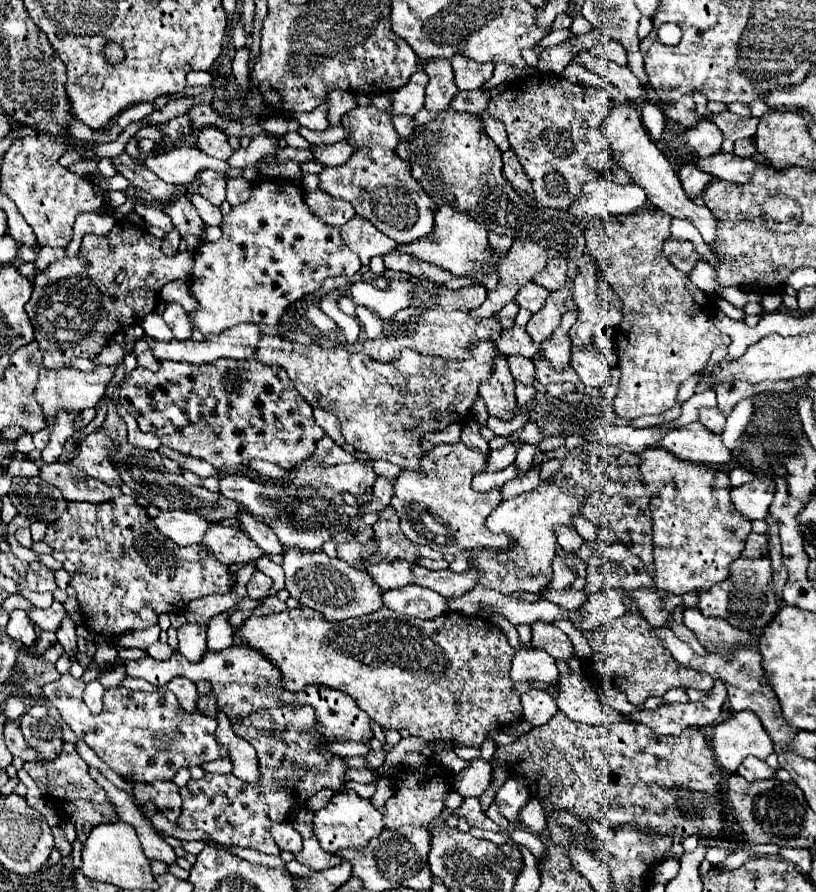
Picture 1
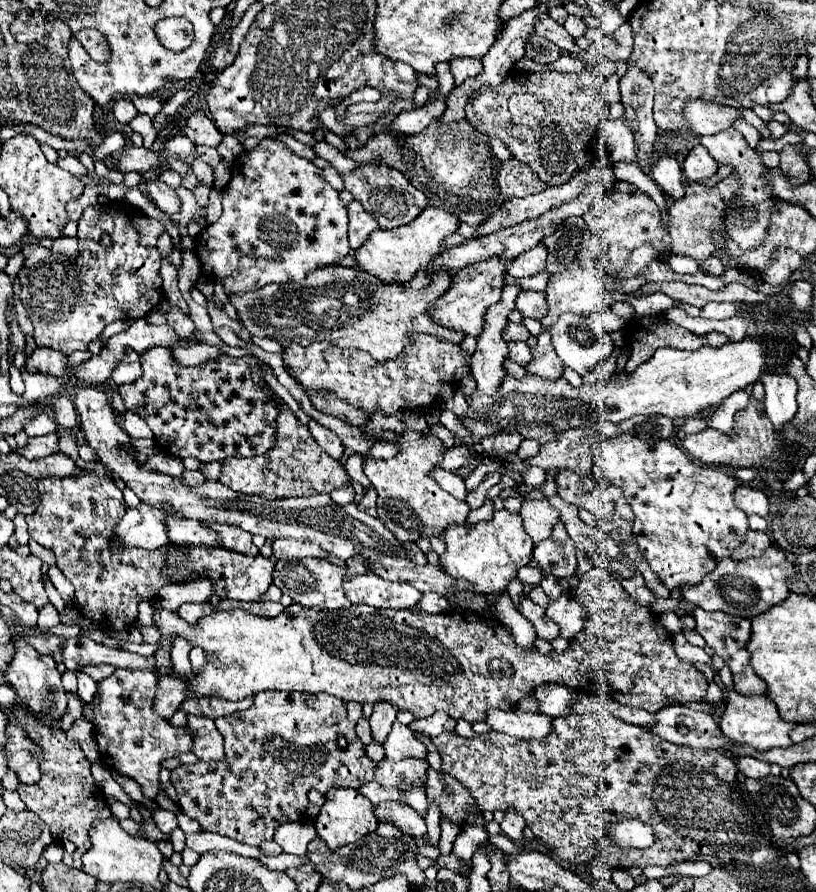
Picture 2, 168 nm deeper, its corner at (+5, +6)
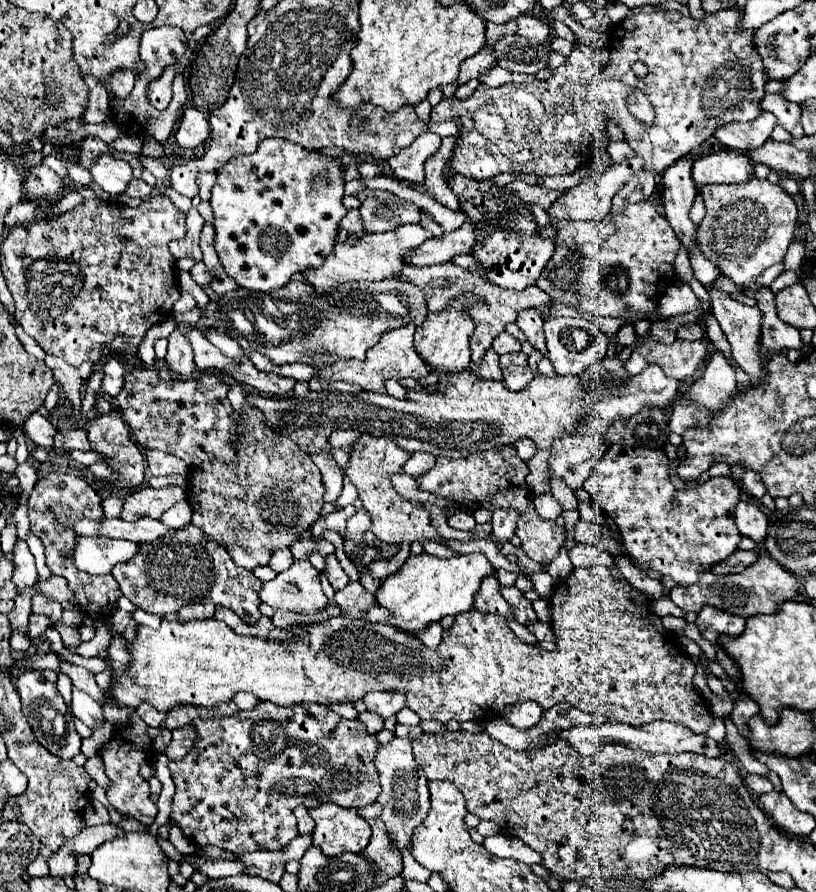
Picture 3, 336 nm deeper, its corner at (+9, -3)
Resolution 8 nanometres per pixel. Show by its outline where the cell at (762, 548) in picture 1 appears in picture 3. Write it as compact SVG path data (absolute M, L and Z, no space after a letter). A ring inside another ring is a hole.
M735 551L729 559L717 563L713 567L715 575L727 575L727 573L743 573L749 565L753 565L753 561L757 561L757 553L755 551Z

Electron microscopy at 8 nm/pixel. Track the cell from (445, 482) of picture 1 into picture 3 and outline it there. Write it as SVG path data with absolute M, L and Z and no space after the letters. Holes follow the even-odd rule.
M361 435L353 445L351 445L351 451L349 451L349 463L343 467L343 473L351 479L351 483L357 487L357 493L359 493L359 499L363 503L363 509L369 513L371 517L371 533L383 541L383 543L389 543L389 545L401 545L401 543L423 543L423 539L427 541L439 541L439 535L437 531L429 525L429 513L415 507L409 499L401 497L393 487L391 487L391 481L389 481L389 473L401 473L401 465L407 461L409 453L403 451L401 447L397 447L397 443L393 439L387 439L387 437L373 437L373 435Z

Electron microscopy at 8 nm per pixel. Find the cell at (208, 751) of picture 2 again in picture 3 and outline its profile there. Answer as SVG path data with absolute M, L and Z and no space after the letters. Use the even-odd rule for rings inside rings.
M185 725L185 727L181 727L181 729L173 729L171 733L173 733L173 739L171 739L171 743L167 745L165 755L167 755L171 761L179 761L179 759L183 759L183 757L191 751L197 733L195 733L195 729L193 729L191 725Z

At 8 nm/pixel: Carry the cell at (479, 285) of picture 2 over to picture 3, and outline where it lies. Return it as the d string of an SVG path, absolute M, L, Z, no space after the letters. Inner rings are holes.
M451 301L447 311L441 313L429 313L425 323L415 331L415 349L427 361L431 371L437 373L459 373L465 371L471 363L471 349L469 349L469 337L475 331L475 323L471 317L463 311L461 301Z

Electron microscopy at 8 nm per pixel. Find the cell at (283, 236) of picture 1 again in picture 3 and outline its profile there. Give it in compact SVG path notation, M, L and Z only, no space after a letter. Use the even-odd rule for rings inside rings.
M263 139L255 153L237 155L221 167L211 191L211 207L217 229L215 251L225 273L245 289L267 293L287 285L291 275L301 269L319 267L331 255L339 221L347 213L343 205L343 169L337 159L321 151L307 151L285 139Z

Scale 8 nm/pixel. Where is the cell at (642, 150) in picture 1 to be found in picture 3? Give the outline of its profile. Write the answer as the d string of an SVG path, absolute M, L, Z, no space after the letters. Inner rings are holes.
M621 141L621 143L609 143L609 155L611 155L611 161L613 163L619 163L619 159L629 159L629 157L635 157L633 149L629 147L627 141Z

